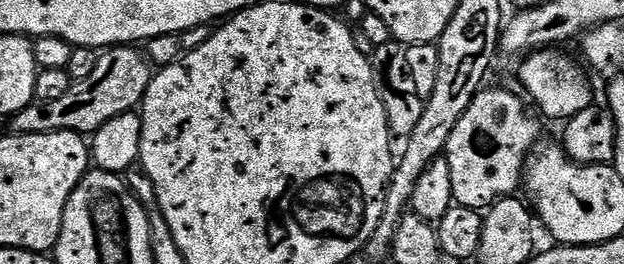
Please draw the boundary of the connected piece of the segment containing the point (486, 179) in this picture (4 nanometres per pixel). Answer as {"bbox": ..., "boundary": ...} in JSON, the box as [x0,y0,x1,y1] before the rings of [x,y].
{"bbox":[444,90,541,212],"boundary":[[[479,90],[464,116],[460,116],[460,124],[452,128],[444,151],[448,168],[452,168],[455,203],[482,212],[499,198],[513,195],[517,191],[514,189],[523,185],[528,155],[539,145],[541,134],[541,124],[526,111],[525,104],[512,91]]]}

